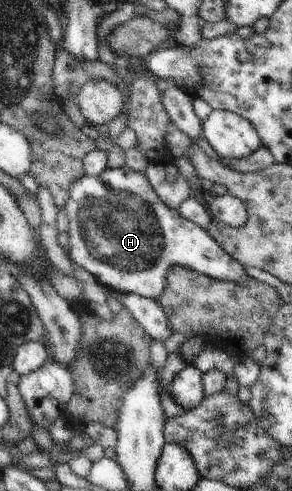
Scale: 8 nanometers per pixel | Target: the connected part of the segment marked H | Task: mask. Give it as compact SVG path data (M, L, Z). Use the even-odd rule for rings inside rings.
M128 165L105 167L99 176L85 173L74 180L69 187L64 211L69 217L69 259L92 273L102 286L112 291L135 293L143 298L157 300L166 285L169 269L175 265L222 281L240 283L253 279L245 267L228 255L204 228L184 218L177 209L165 206L150 185L145 172L136 172Z

